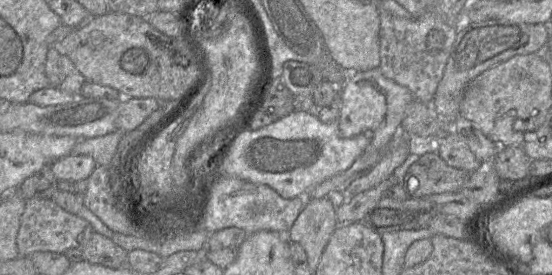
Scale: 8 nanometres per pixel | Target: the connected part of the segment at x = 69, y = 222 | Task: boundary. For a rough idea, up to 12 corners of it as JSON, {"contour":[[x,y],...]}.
{"contour":[[51,199],[26,200],[21,256],[83,247],[87,220]]}

